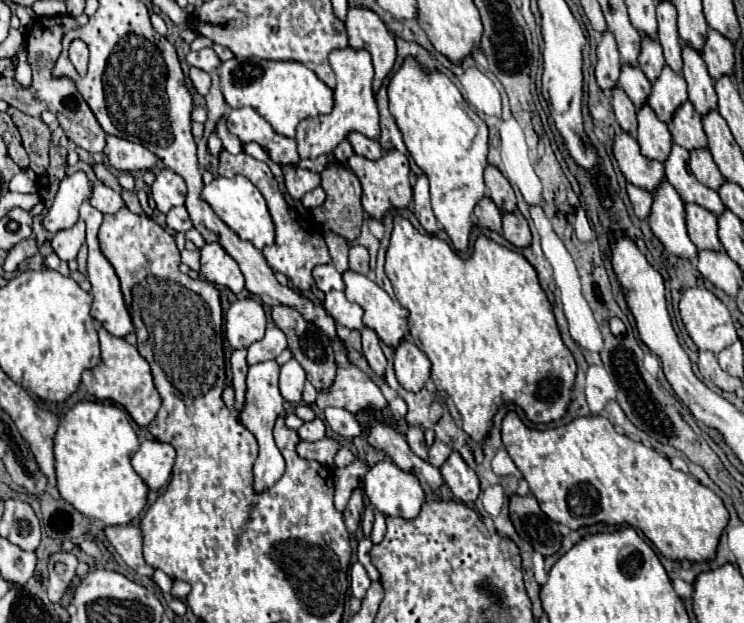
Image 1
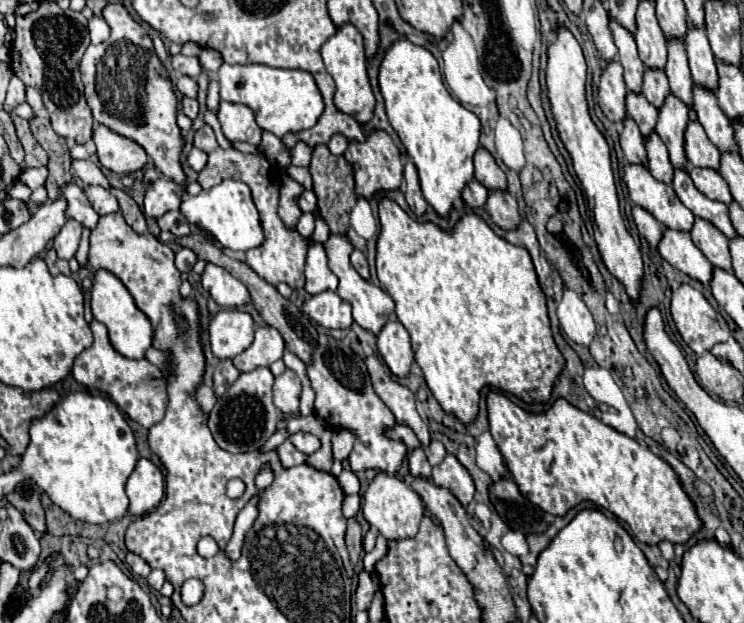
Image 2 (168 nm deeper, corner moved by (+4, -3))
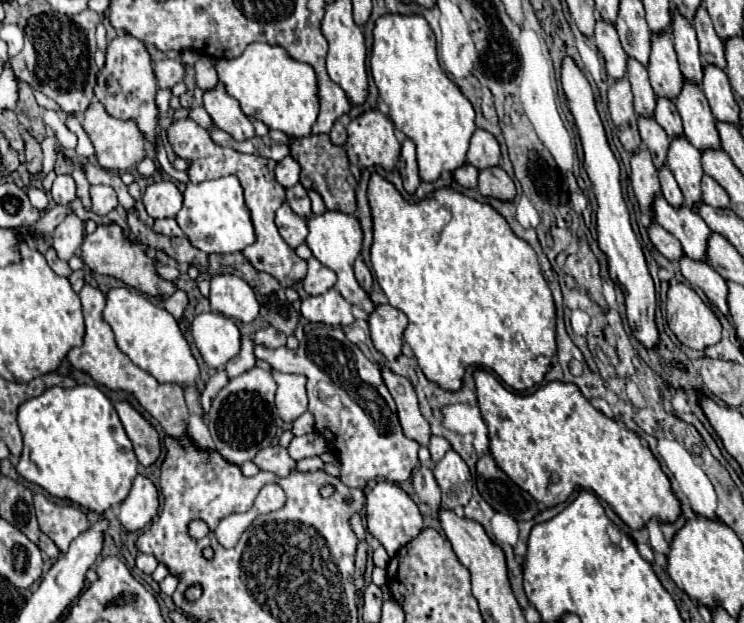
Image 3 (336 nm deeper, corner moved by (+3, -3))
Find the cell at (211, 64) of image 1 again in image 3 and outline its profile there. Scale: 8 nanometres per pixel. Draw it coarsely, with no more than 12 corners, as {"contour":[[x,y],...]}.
{"contour":[[178,60],[156,62],[160,88],[172,88],[186,76]]}

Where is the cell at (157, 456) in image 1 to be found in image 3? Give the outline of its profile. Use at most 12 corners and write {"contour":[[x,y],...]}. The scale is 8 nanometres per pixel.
{"contour":[[138,474],[118,508],[126,530],[142,530],[156,516],[158,488]]}

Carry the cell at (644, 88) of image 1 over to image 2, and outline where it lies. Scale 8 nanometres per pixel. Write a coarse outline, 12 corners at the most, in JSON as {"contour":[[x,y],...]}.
{"contour":[[627,94],[627,114],[645,138],[659,116],[641,94]]}

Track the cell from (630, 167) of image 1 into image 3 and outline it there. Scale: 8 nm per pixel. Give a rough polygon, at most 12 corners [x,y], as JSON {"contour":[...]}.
{"contour":[[654,194],[654,220],[680,240],[686,256],[706,260],[712,230],[686,204]]}

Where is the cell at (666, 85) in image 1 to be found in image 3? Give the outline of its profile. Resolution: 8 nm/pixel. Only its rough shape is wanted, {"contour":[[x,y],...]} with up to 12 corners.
{"contour":[[670,138],[666,164],[686,206],[702,200],[700,150]]}

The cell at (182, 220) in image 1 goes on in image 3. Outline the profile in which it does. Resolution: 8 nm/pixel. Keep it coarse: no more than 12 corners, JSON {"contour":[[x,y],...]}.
{"contour":[[174,218],[156,220],[154,230],[184,236]]}

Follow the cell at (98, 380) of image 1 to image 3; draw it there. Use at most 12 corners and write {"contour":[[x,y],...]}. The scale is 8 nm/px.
{"contour":[[80,292],[86,334],[74,368],[128,392],[170,436],[188,410],[180,384],[158,382],[118,350],[102,318],[104,294]]}

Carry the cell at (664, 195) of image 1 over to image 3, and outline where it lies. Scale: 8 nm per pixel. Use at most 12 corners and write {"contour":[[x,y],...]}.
{"contour":[[680,258],[682,276],[728,318],[726,280],[702,260]]}

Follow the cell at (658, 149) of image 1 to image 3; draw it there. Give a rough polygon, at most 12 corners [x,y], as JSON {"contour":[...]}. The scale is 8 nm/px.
{"contour":[[668,166],[658,170],[662,196],[672,206],[682,206],[684,198]]}

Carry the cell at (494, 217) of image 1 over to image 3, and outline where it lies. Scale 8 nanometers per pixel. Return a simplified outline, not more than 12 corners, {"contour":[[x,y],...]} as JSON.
{"contour":[[464,164],[454,180],[464,188],[478,186],[478,170]]}

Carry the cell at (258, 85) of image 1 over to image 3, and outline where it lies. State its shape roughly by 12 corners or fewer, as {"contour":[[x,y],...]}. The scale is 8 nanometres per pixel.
{"contour":[[254,42],[218,60],[246,116],[294,138],[320,110],[310,64]]}

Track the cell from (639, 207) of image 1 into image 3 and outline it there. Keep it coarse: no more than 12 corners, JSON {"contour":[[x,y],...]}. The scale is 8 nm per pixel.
{"contour":[[656,222],[648,236],[662,256],[678,262],[684,254],[680,242]]}

